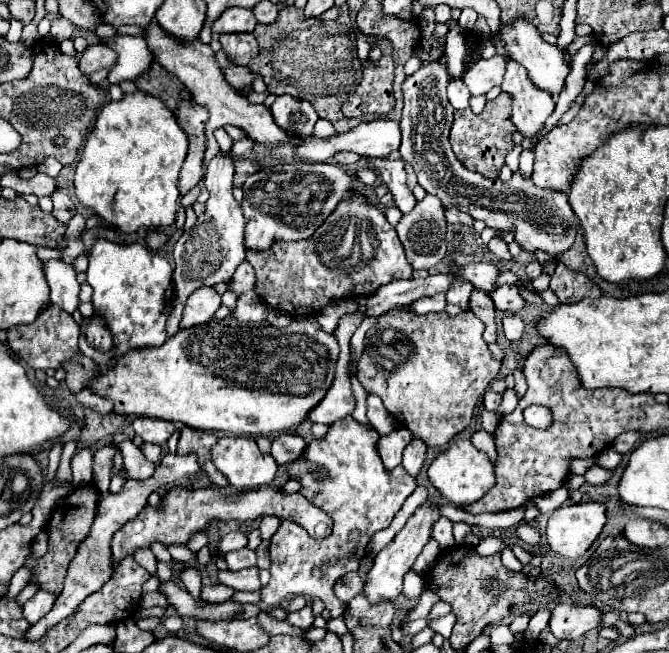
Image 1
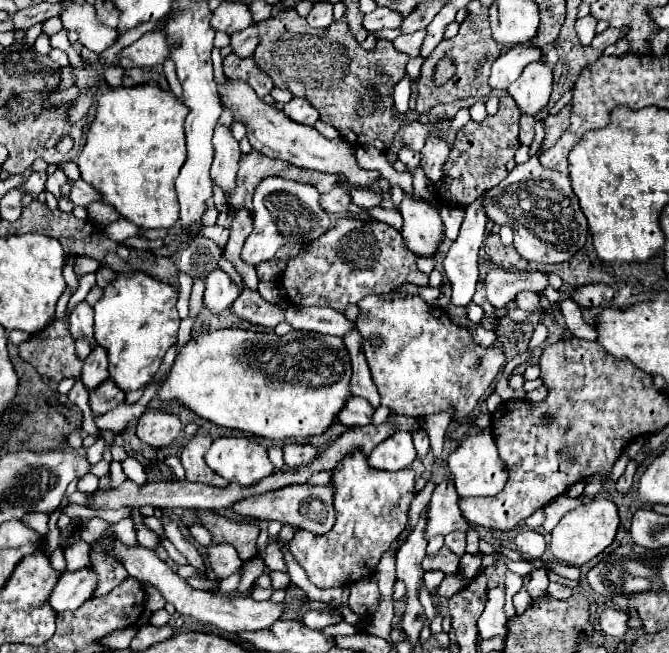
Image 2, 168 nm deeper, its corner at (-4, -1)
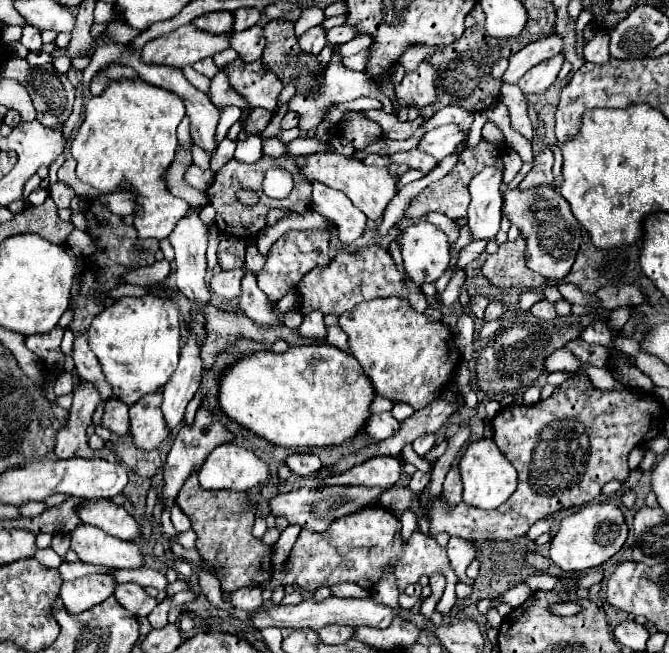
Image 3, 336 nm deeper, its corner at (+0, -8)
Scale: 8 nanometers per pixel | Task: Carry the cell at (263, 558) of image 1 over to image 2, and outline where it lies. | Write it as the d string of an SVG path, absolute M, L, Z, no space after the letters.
M271 571L269 574L272 582L272 588L274 590L285 589L288 587L290 582L290 577L288 573L280 571Z

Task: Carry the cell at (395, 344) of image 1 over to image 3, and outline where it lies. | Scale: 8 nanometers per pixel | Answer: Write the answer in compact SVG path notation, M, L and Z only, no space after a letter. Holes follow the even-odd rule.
M399 297L359 303L355 311L339 315L339 327L347 333L349 351L365 367L377 395L387 398L392 395L395 402L409 403L413 409L423 409L437 399L439 387L445 381L443 377L453 375L459 363L457 347L449 327L427 319L423 313L417 313ZM437 375L441 381L435 379Z

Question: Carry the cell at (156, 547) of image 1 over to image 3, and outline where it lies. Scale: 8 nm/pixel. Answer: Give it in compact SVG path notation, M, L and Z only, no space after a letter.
M83 499L77 511L83 523L95 525L113 537L129 541L139 535L135 519L111 499Z

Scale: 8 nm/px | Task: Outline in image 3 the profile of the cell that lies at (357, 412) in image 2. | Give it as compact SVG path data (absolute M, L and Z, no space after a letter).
M387 411L387 413L371 415L371 419L367 421L367 427L365 427L365 433L377 441L383 441L383 439L391 437L395 431L399 431L399 427L401 427L401 421L397 421L393 417L393 413Z

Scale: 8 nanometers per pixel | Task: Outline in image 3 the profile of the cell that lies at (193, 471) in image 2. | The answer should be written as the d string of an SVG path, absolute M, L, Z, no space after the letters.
M193 473L179 497L177 505L191 519L193 531L197 533L195 547L205 563L211 567L211 573L221 581L223 601L229 603L229 595L241 587L259 587L267 583L273 575L271 555L273 549L261 539L253 537L253 503L245 491L203 491L199 487L197 475Z

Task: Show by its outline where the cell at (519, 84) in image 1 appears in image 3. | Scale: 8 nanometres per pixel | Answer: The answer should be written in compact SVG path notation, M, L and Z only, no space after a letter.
M557 53L555 57L543 61L543 63L539 63L539 65L535 65L533 69L529 69L529 71L517 81L517 85L521 87L521 91L523 91L525 95L545 93L545 91L555 83L557 73L559 73L563 61L565 61L563 53Z

